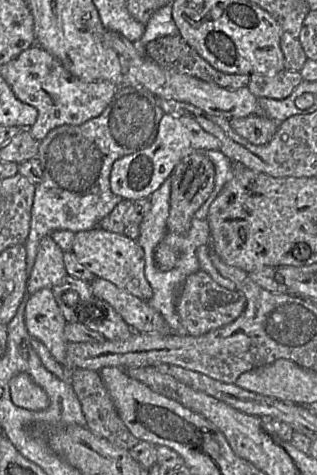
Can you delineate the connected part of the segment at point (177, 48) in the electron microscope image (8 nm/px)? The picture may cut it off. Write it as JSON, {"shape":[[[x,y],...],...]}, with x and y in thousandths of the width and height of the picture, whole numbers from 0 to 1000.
{"shape":[[[565,74],[473,86],[457,116],[517,145],[587,156],[691,183],[748,189],[776,183],[789,158],[716,156],[669,141]]]}

